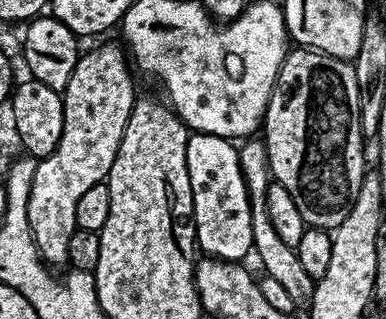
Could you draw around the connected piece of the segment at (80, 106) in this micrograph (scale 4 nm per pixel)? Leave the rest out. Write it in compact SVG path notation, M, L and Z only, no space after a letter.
M96 46L89 54L88 51L81 53L74 76L70 76L70 84L66 84L62 91L62 140L58 140L58 148L50 152L50 156L39 159L36 164L28 201L28 219L34 232L36 250L52 268L68 266L70 236L74 236L76 231L78 200L89 188L94 188L94 184L107 179L118 144L122 144L132 105L138 97L132 83L129 59L117 46Z

